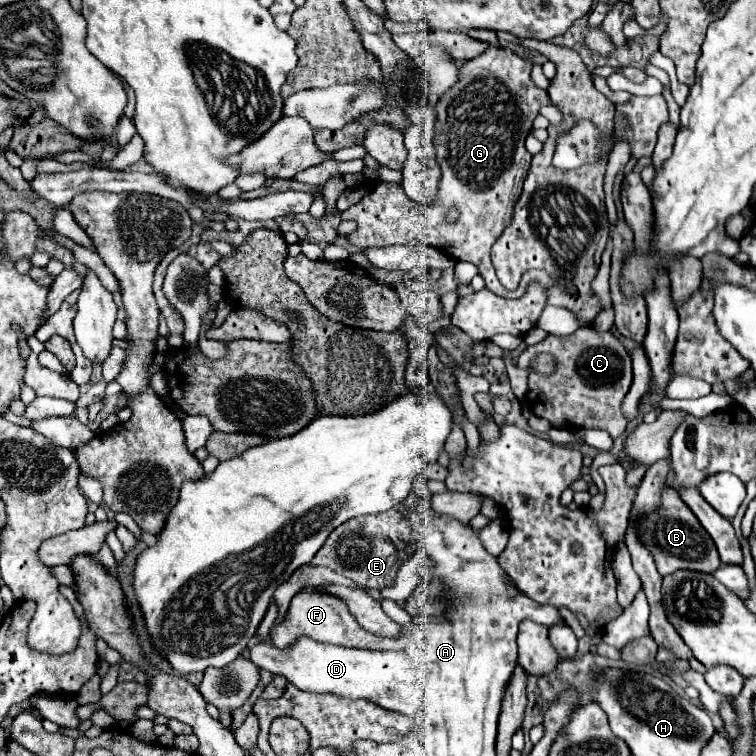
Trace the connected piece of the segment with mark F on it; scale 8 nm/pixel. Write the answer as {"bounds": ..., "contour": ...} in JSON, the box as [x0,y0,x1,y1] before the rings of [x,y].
{"bounds":[271,590,407,650],"contour":[[[301,590],[299,594],[295,594],[285,622],[271,628],[271,640],[277,648],[289,648],[289,644],[293,644],[301,636],[313,638],[317,642],[349,646],[349,648],[367,648],[367,650],[403,650],[407,646],[407,628],[401,628],[399,638],[383,638],[383,636],[379,638],[367,632],[365,628],[361,628],[359,622],[347,612],[347,606],[339,598],[309,590]]]}

